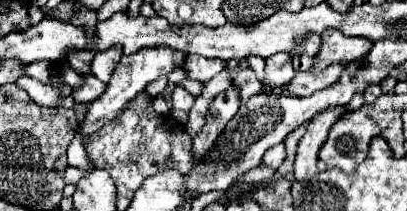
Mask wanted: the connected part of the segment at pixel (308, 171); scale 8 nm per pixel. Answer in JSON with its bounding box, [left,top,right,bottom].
[295,107,343,181]

